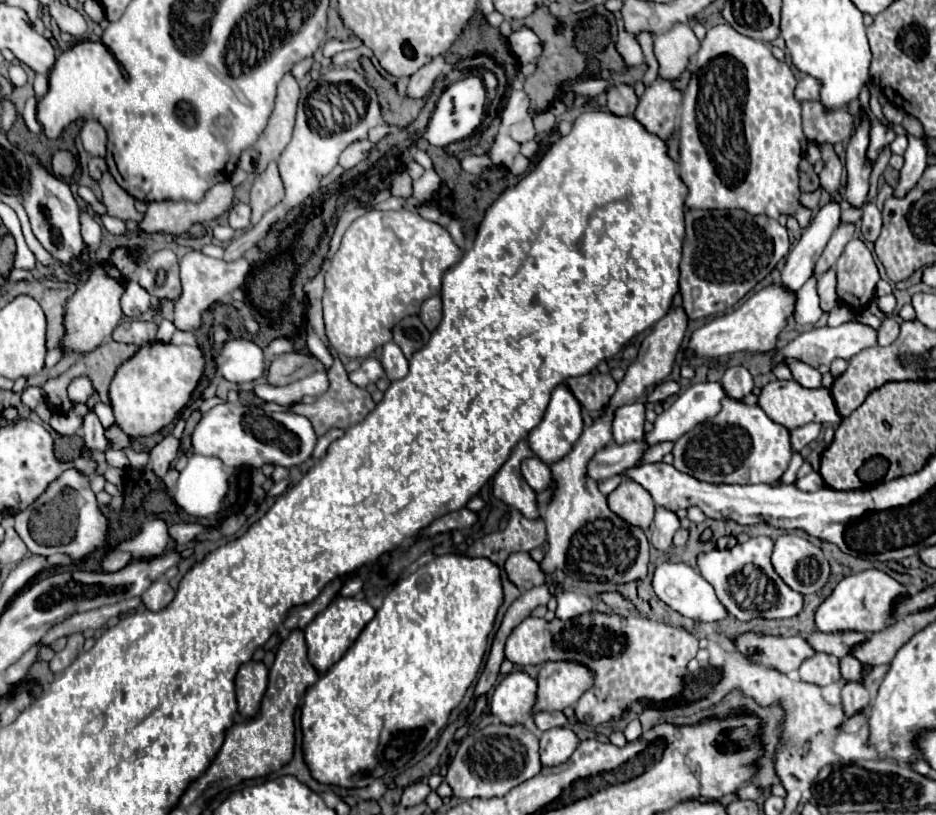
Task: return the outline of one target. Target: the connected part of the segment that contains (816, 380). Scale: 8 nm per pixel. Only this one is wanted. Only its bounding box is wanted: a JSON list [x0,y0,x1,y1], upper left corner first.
[787,360,823,388]

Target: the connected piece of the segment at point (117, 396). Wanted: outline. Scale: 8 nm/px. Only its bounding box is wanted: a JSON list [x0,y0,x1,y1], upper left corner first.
[111,342,205,438]

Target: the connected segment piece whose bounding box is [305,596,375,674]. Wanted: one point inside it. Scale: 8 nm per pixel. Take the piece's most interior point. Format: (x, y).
(328, 637)

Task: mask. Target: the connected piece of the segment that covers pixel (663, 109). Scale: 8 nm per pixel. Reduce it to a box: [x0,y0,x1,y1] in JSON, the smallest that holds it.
[633,78,681,140]

